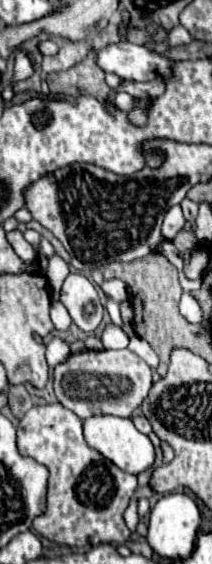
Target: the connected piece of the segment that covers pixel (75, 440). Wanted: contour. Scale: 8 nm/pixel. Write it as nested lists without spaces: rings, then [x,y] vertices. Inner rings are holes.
[[[55,403],[29,409],[17,425],[19,453],[49,469],[45,509],[33,519],[33,531],[69,547],[127,543],[131,531],[123,521],[123,513],[137,489],[137,477],[121,471],[101,453],[93,451],[83,439],[81,423],[73,411]]]

